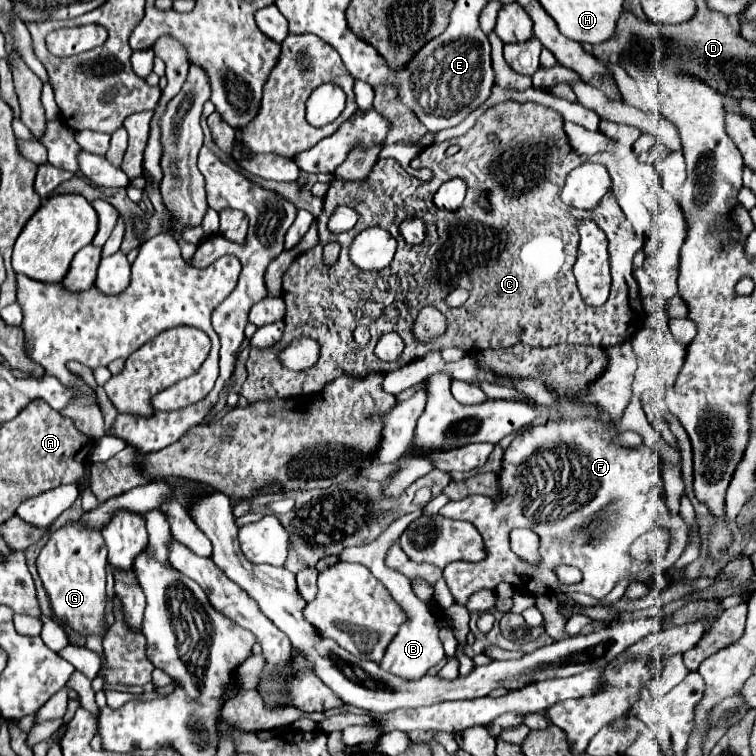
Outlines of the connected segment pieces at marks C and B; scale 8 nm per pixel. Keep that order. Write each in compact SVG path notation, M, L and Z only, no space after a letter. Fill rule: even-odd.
M509 100L487 110L467 134L431 144L411 160L411 168L429 168L433 172L429 182L407 174L393 158L377 160L363 182L333 180L327 190L327 206L323 200L323 212L317 218L321 244L299 254L283 276L283 300L287 304L283 340L265 350L251 348L247 360L249 376L243 382L241 396L249 402L257 402L319 394L325 384L341 374L357 378L365 378L371 372L387 374L423 358L431 350L449 346L471 354L489 348L509 348L515 342L533 348L561 342L609 348L633 338L645 318L634 278L633 258L641 248L644 249L653 222L657 222L659 204L679 202L687 177L685 159L682 152L671 152L661 164L624 164L623 168L641 168L639 192L627 190L621 198L619 182L615 182L613 190L597 208L577 210L563 204L559 194L567 174L588 161L603 162L605 166L615 164L616 158L605 152L592 157L579 156L569 144L559 112L537 102L519 104ZM451 144L459 146L455 156L445 154ZM451 178L465 180L465 202L453 212L439 210L433 204L433 194ZM479 192L489 192L487 200L491 208L487 212L473 202ZM341 204L353 206L359 220L353 230L335 234L327 230L327 222ZM415 216L427 224L427 236L417 246L407 244L399 234L399 224ZM583 218L595 220L608 240L613 284L607 302L599 308L585 306L573 276L579 248L575 224ZM369 226L389 230L399 242L391 266L379 272L359 270L347 256L351 240L359 230ZM329 242L341 244L335 266L327 266L321 258L321 246ZM453 288L469 290L469 302L461 308L451 308L445 302ZM423 306L439 308L449 324L445 336L429 344L417 344L411 334L413 322ZM357 326L367 326L371 330L371 340L365 348L359 348L353 340L353 330ZM387 332L397 332L405 342L403 356L397 362L383 362L373 354L377 340ZM301 336L317 340L321 344L321 356L317 366L303 372L291 372L281 364L277 353Z
M423 508L411 512L411 514L405 514L403 518L397 518L375 542L371 544L365 544L365 546L359 546L359 548L351 548L351 550L343 550L343 554L339 554L341 560L345 562L355 562L355 564L363 564L371 570L371 574L383 582L383 586L391 592L391 596L397 600L399 606L405 608L405 614L407 614L407 620L401 624L399 632L395 634L395 638L391 640L391 644L387 646L385 650L385 656L381 658L379 666L403 680L419 680L431 666L435 666L437 662L443 660L443 644L439 640L439 626L433 618L433 614L427 610L427 604L423 604L415 592L411 590L411 584L407 582L407 578L403 578L403 574L387 568L383 564L383 554L387 550L387 546L391 546L391 542L397 542L397 538L401 536L401 532L415 520L423 514Z

